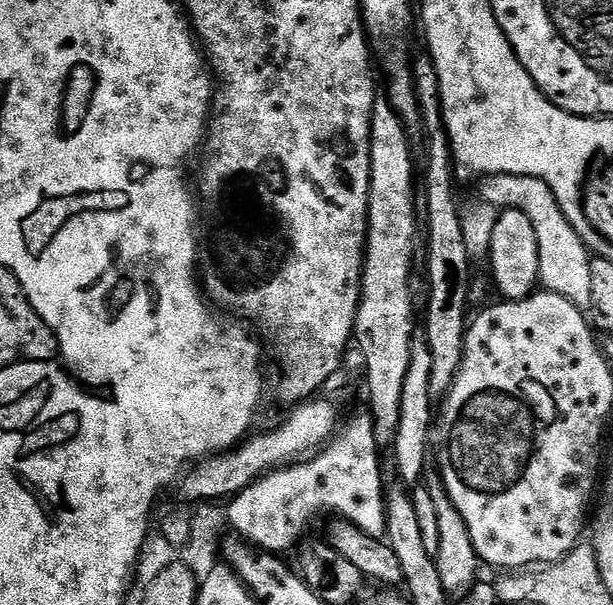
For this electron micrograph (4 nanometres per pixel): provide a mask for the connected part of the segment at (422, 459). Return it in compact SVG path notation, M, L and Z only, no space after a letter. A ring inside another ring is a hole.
M420 334L413 335L411 348L412 356L409 358L409 369L406 370L405 384L402 386L400 421L398 422L397 438L394 445L394 453L396 452L396 472L401 476L397 477L408 486L412 486L415 480L417 483L424 475L424 466L429 459L428 436L430 440L430 429L434 424L434 402L430 394L430 366L432 365L432 359L430 358L427 339Z

